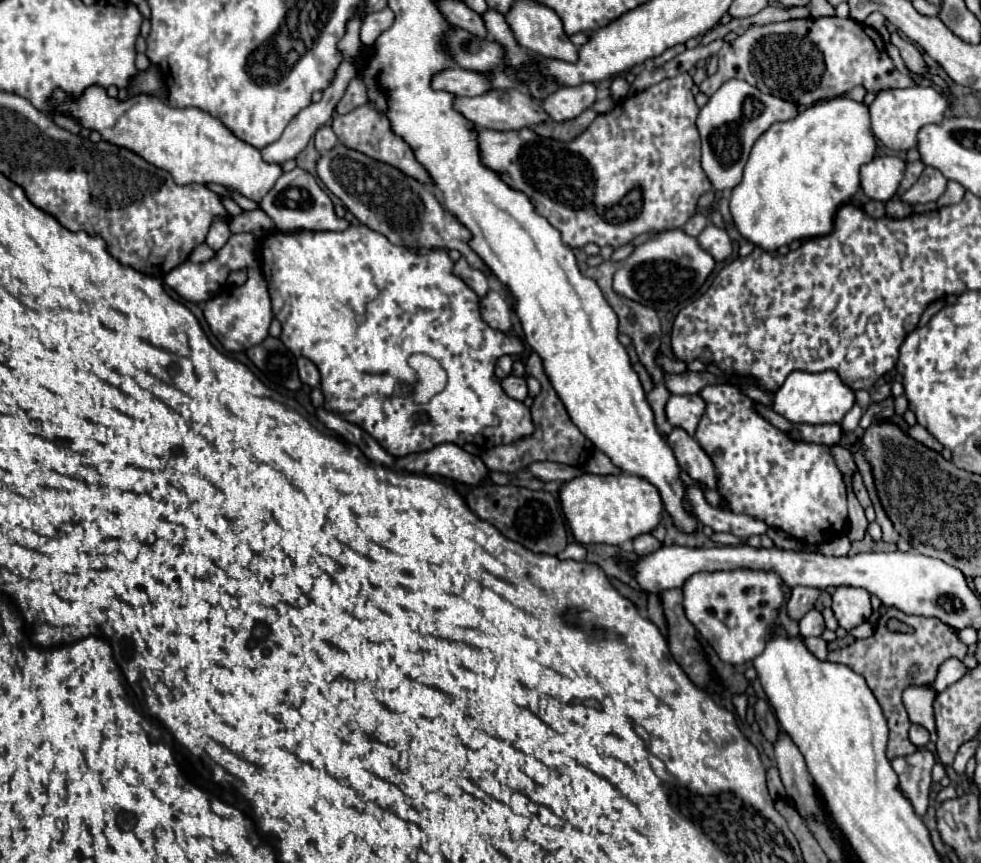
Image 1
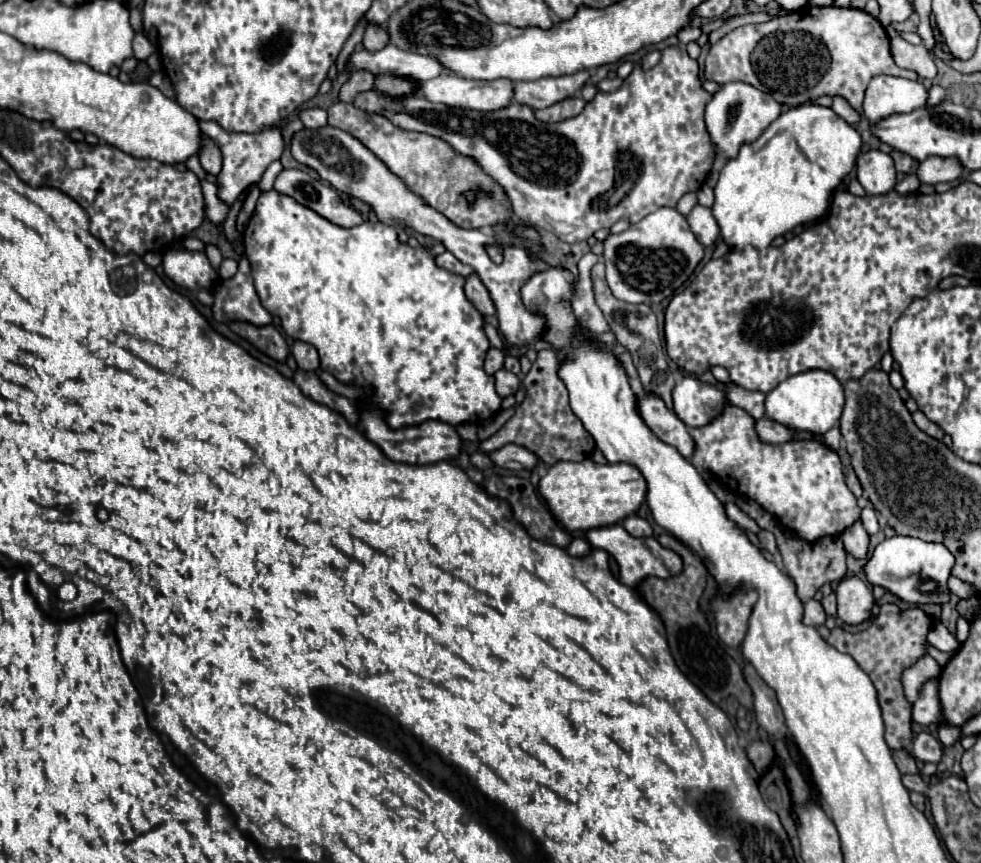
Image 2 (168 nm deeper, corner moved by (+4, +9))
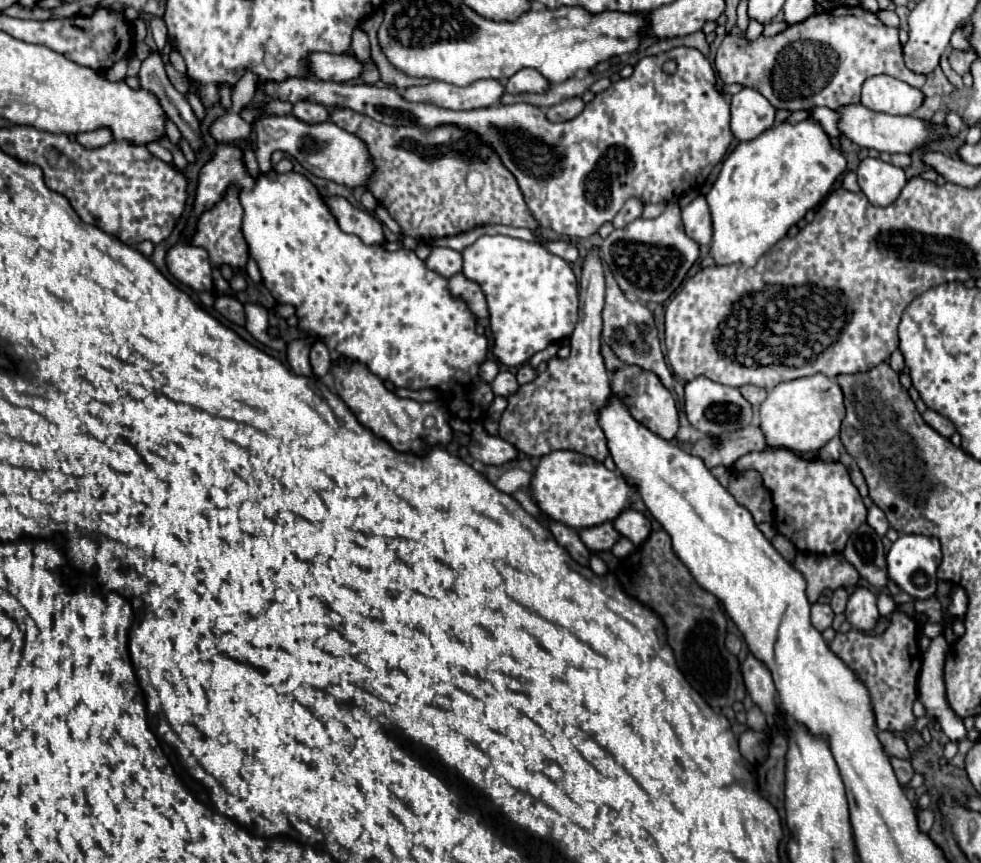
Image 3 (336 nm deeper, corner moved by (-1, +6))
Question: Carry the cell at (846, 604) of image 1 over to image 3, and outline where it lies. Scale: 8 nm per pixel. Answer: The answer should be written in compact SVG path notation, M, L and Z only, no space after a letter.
M856 587L848 599L844 615L854 629L870 631L880 617L876 609L876 595L868 587Z

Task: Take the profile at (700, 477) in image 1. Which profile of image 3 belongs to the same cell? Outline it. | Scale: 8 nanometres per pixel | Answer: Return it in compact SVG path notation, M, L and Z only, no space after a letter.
M624 365L620 371L614 373L612 391L626 399L626 405L636 421L640 421L644 427L648 427L652 433L660 435L662 439L676 441L676 433L680 427L678 411L676 411L672 395L668 393L668 389L664 389L664 385L660 383L660 379L654 373L634 367L634 365Z

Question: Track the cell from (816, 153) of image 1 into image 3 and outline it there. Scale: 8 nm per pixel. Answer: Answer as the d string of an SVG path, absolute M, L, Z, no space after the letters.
M814 119L782 123L754 141L740 143L722 163L722 171L706 195L714 229L710 257L716 265L756 265L792 225L824 201L834 181L846 173L846 165L842 149L834 149L828 133Z

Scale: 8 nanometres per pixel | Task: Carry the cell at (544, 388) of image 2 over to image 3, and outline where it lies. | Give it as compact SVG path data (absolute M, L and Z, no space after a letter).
M592 249L582 265L580 277L580 319L572 333L572 351L568 357L552 357L546 371L522 385L510 399L500 417L498 437L512 443L528 457L540 459L552 451L576 451L596 461L608 455L606 437L596 421L596 409L608 401L610 377L600 353L602 339L602 307L604 307L604 271L600 255Z

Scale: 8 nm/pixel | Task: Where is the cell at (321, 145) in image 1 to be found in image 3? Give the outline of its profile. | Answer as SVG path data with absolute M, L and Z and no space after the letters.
M298 101L292 109L294 117L304 121L304 123L324 123L328 121L328 109L320 103L310 103L310 101Z

